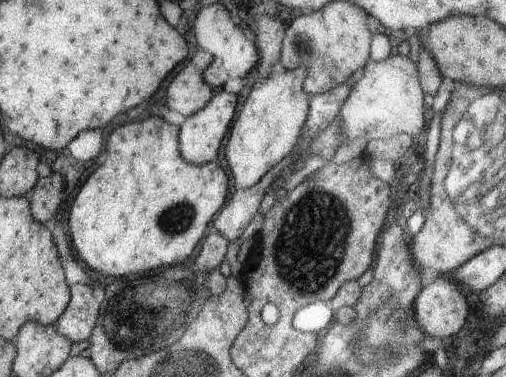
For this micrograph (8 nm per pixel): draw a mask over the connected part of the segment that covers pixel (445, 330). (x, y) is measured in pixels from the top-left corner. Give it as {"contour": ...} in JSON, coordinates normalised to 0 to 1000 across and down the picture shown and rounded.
{"contour":[[[891,729],[864,735],[816,796],[816,841],[832,881],[868,899],[901,886],[925,838],[917,780]]]}

